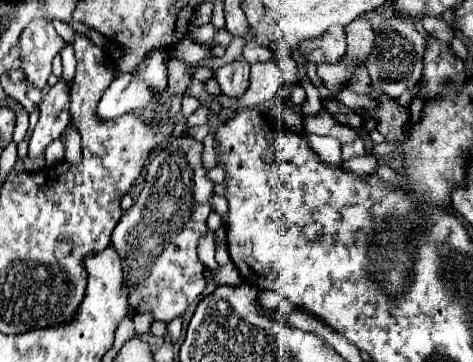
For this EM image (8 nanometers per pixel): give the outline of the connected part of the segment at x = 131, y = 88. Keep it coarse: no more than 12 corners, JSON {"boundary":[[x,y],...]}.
{"boundary":[[152,51],[132,75],[116,77],[98,117],[144,109],[168,85],[166,51]]}

